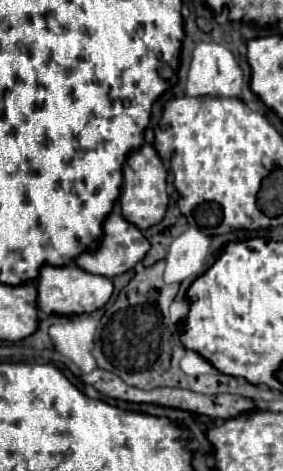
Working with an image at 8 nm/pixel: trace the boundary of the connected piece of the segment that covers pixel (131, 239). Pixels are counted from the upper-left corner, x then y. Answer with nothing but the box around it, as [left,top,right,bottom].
[74,208,150,278]

